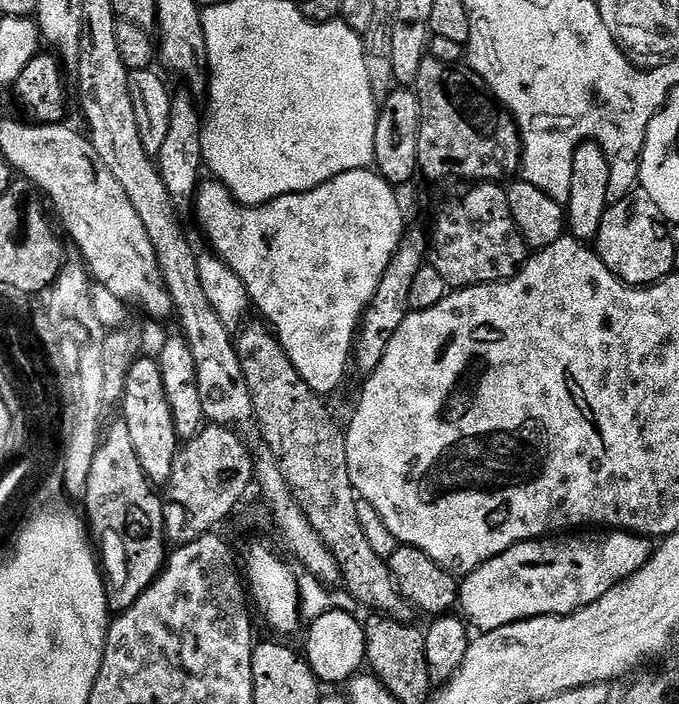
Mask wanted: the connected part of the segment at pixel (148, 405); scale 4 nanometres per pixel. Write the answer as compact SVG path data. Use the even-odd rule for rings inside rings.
M141 358L134 362L134 366L130 366L122 397L123 408L122 422L130 434L134 454L138 454L138 462L142 462L142 470L146 478L153 486L167 485L170 474L174 470L178 437L174 430L172 411L166 402L160 366L155 359Z

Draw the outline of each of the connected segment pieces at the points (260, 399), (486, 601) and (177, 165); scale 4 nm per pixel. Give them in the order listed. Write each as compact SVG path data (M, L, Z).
M245 323L243 327L235 333L234 347L244 375L244 385L248 387L248 393L252 396L252 411L254 420L260 423L260 436L268 443L268 448L272 451L272 456L276 459L278 474L284 479L292 496L298 502L302 514L310 522L314 534L322 538L326 550L336 560L340 568L343 587L357 605L365 604L372 608L373 613L391 616L394 620L411 621L414 616L414 609L393 584L388 565L366 542L366 534L362 534L362 526L358 522L356 513L357 495L352 491L352 483L348 477L348 467L344 457L344 432L332 421L332 416L328 413L325 397L317 395L310 390L304 382L300 380L292 363L280 346L279 340L263 323Z
M619 530L527 540L510 546L510 550L463 577L458 608L463 619L473 629L480 628L476 630L481 633L535 616L569 616L598 602L602 594L630 578L652 557L653 551L651 539Z
M180 90L172 96L168 124L165 126L165 137L158 141L157 152L154 152L156 168L160 172L162 182L166 186L172 206L177 217L191 213L194 208L194 197L202 177L200 172L204 168L204 155L202 154L202 127L201 113L196 113L193 97L187 91Z

